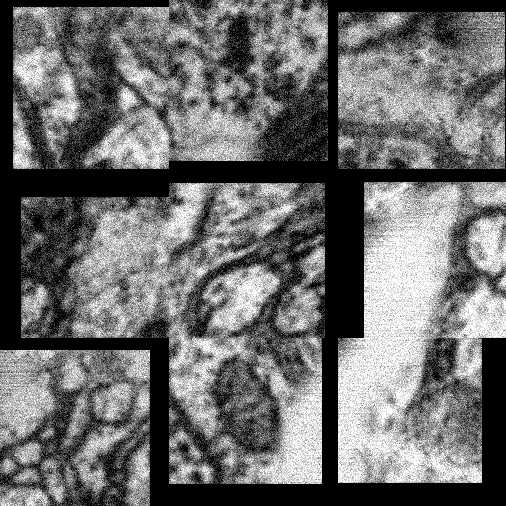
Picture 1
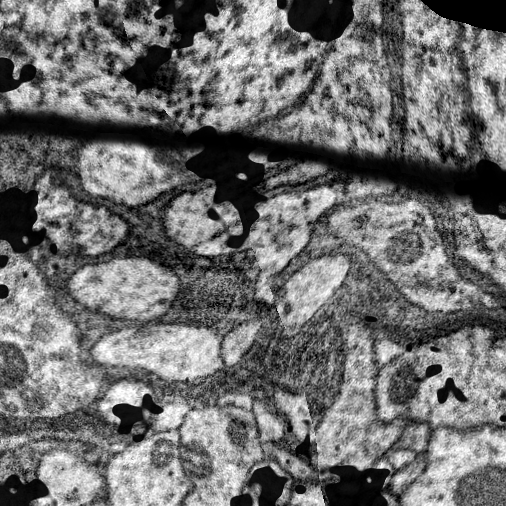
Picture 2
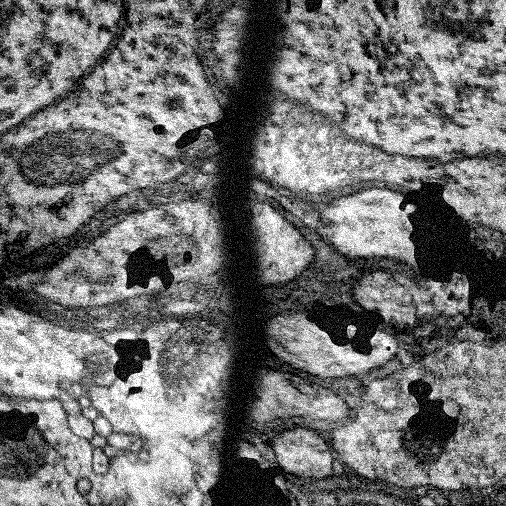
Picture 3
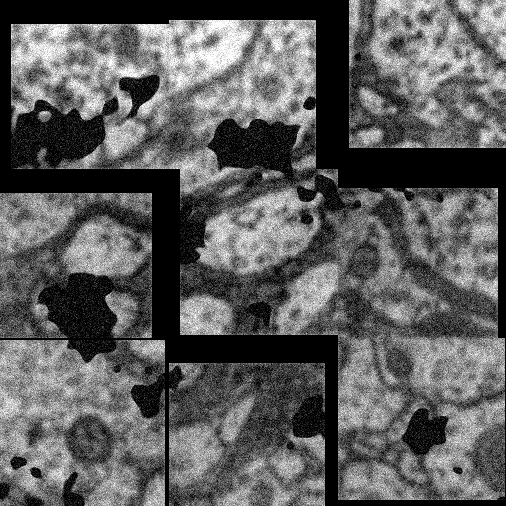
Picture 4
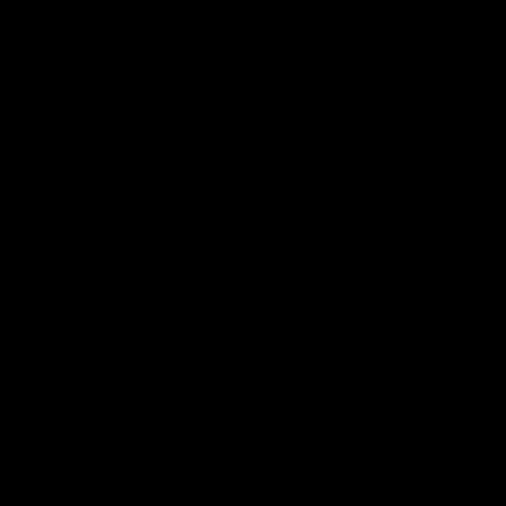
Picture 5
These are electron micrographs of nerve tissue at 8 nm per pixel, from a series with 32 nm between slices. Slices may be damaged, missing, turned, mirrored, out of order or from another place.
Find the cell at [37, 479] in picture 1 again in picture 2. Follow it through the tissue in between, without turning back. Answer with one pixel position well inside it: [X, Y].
[402, 478]

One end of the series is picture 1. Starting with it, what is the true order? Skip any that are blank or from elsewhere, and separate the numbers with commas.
1, 2, 4, 3

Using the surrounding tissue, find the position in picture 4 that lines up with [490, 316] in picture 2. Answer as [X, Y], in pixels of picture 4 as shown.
[449, 321]

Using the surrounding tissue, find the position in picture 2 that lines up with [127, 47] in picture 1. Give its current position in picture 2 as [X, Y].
[344, 333]

